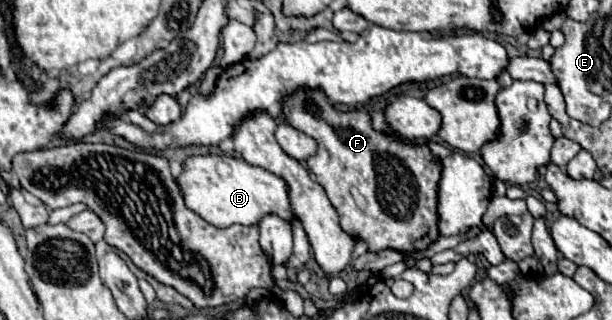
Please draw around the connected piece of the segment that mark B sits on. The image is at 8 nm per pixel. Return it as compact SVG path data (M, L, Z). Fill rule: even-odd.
M195 155L187 157L183 171L175 177L185 205L201 219L215 227L229 227L233 223L257 225L267 213L277 213L283 219L291 219L291 207L287 197L287 185L281 177L249 165L241 157L231 155Z

